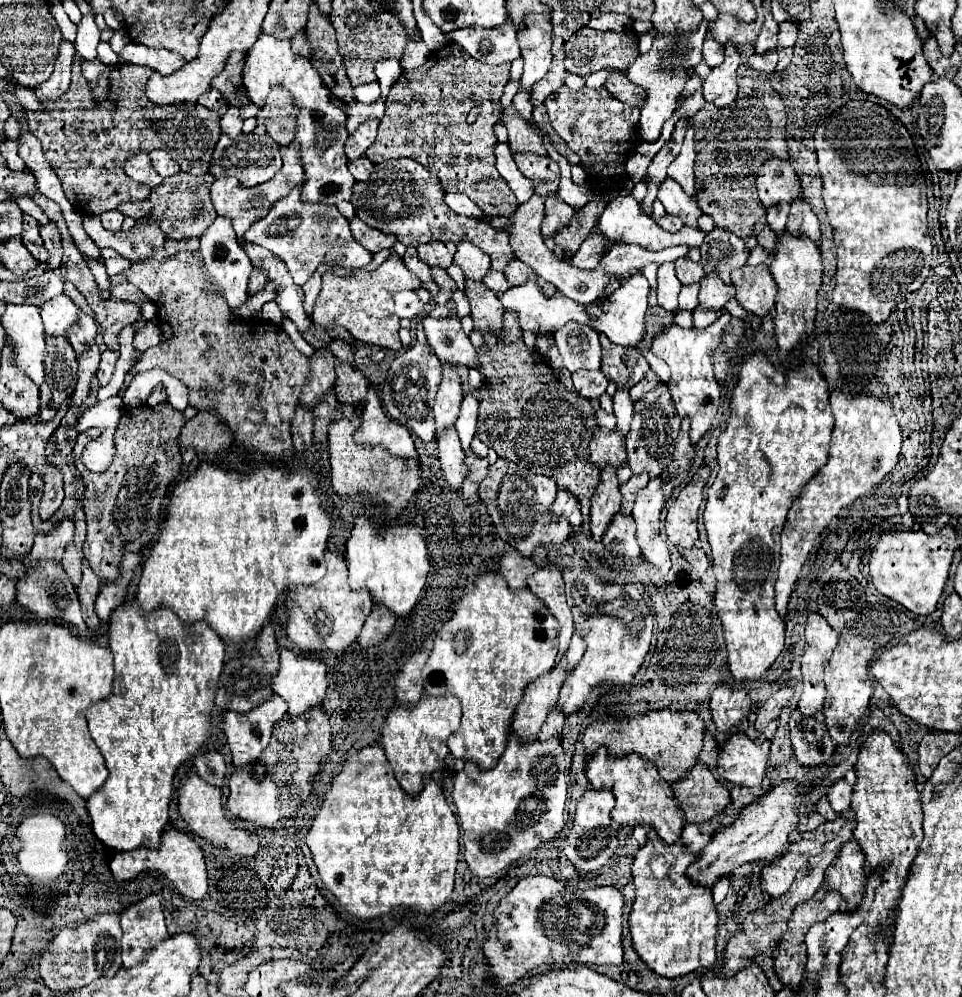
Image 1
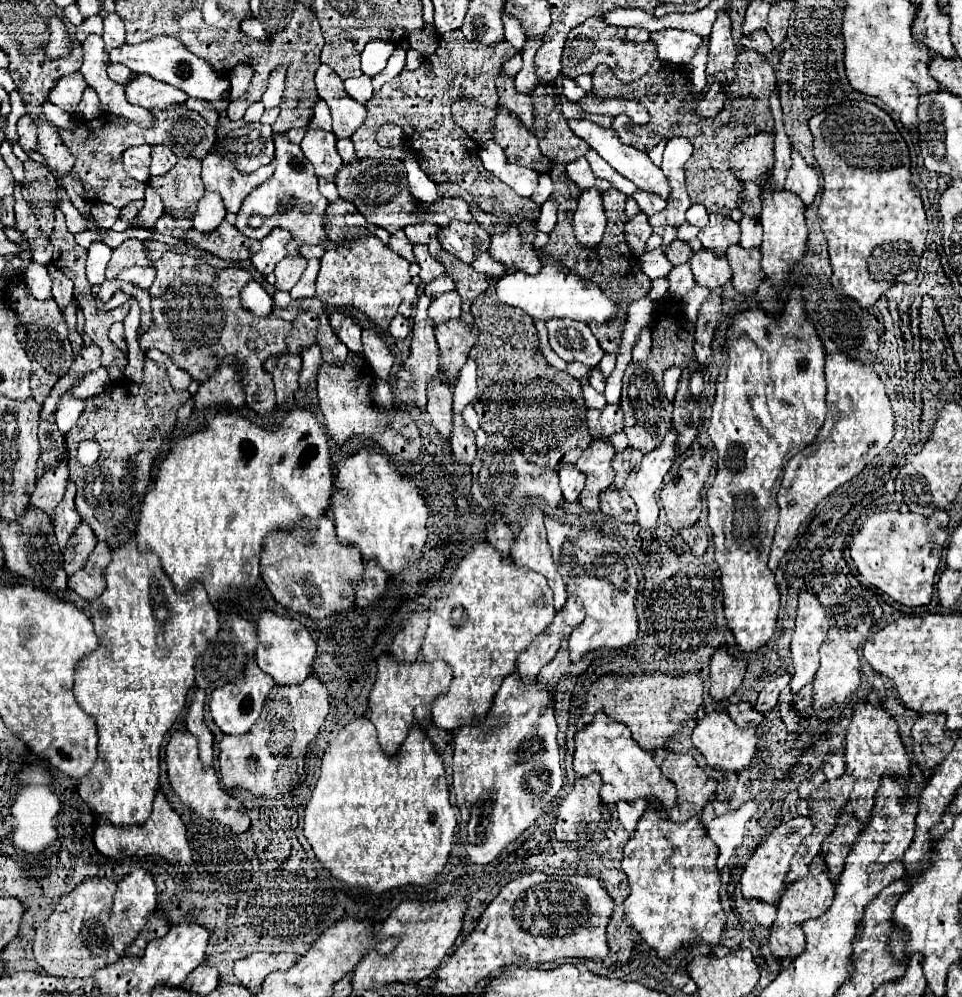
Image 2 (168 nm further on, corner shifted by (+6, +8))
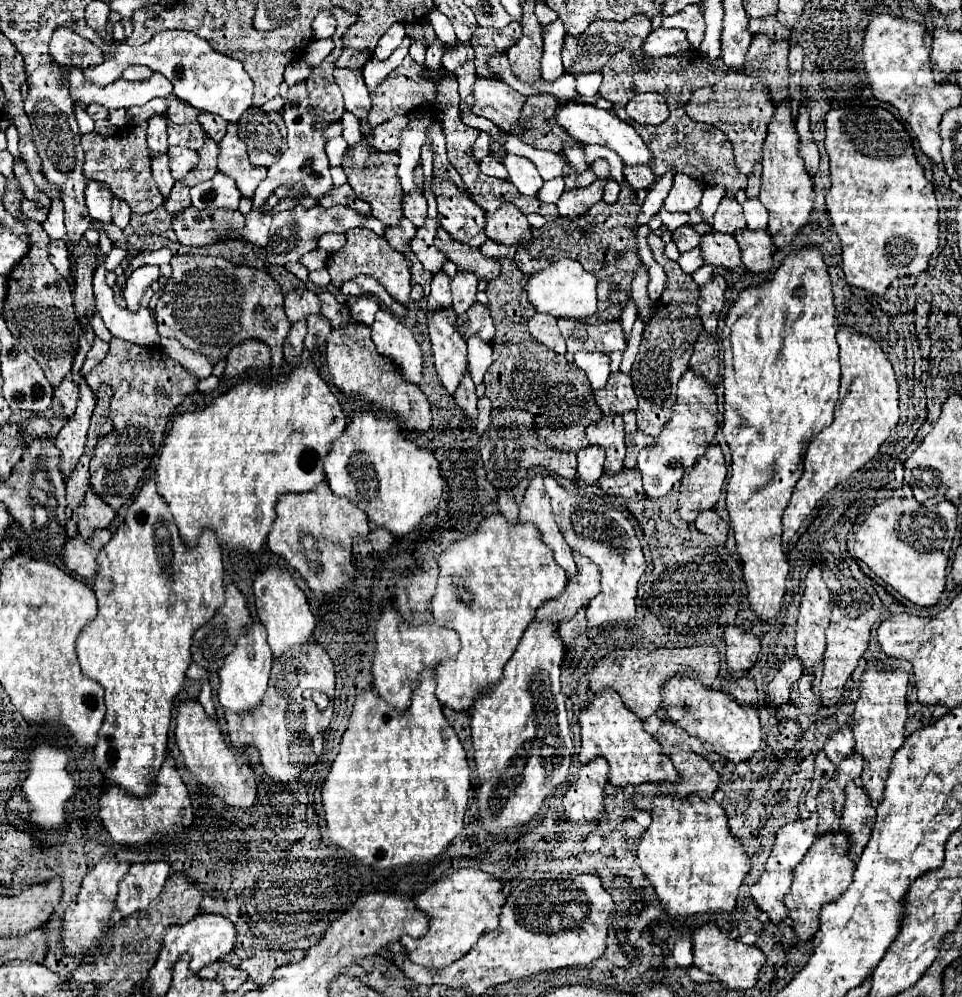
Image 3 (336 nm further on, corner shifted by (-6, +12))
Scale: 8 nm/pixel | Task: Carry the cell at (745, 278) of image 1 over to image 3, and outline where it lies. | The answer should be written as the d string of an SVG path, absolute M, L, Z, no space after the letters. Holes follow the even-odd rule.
M739 229L735 239L741 247L741 261L753 273L767 273L773 269L773 241L763 229Z

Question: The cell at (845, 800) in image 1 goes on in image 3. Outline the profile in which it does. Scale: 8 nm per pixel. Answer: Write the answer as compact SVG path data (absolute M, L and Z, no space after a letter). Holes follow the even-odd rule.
M843 727L843 729L835 731L835 733L827 739L827 743L825 743L823 749L825 749L829 761L837 765L837 761L841 761L841 757L845 757L845 755L849 755L849 753L853 751L853 743L855 743L855 741L853 741L851 729L849 729L849 727Z

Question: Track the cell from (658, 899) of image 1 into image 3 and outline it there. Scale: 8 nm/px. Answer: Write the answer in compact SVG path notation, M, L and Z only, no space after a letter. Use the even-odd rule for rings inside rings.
M659 795L653 799L653 823L643 833L637 859L655 887L661 905L671 917L687 917L707 911L731 913L739 895L739 885L751 871L745 847L731 835L727 815L715 799L677 799Z

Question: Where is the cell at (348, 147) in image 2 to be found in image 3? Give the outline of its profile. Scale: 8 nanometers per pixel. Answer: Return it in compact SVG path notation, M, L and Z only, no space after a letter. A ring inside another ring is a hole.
M345 111L343 117L341 117L341 123L343 123L343 139L345 139L351 147L357 145L357 143L363 139L363 135L361 135L361 131L359 131L359 119L353 117L349 111Z

